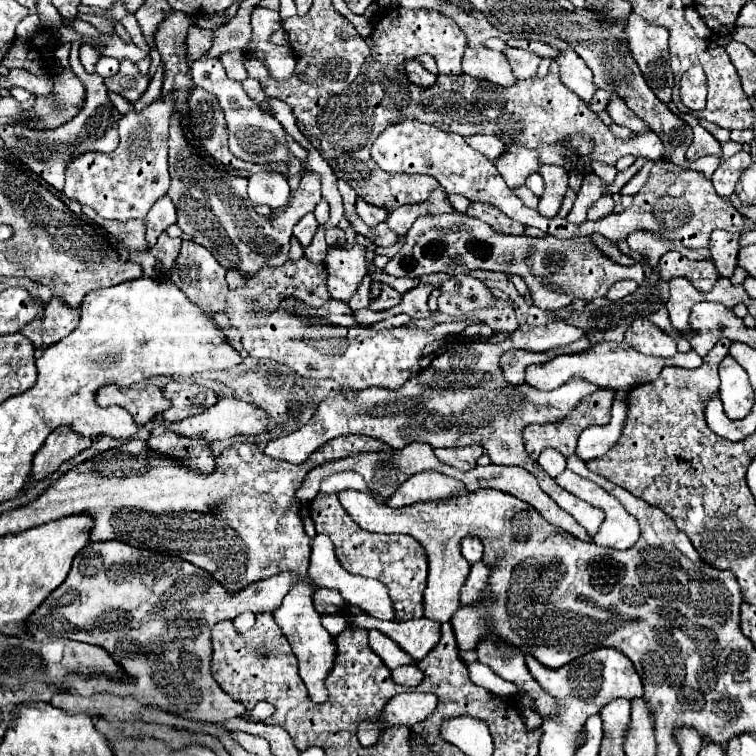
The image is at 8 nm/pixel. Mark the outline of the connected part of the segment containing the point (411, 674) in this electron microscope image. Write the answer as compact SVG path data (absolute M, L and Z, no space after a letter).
M403 665L391 671L395 683L405 685L405 687L417 687L423 681L423 673L417 665Z

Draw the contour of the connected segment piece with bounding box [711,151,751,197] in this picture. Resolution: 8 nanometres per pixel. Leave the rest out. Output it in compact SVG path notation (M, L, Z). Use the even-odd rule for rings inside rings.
M741 151L737 155L733 155L731 159L723 161L719 165L719 169L713 173L713 185L717 195L721 197L731 197L735 191L735 185L741 177L741 173L751 165L751 155L747 151Z

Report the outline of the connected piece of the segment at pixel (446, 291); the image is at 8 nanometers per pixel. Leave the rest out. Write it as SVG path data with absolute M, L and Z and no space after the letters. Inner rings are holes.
M455 275L441 287L439 311L447 317L465 317L475 311L491 309L497 305L497 299L485 287L483 281L477 281L469 275Z

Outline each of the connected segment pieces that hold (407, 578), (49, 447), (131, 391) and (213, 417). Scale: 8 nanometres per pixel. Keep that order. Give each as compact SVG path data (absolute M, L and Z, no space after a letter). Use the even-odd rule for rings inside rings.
M317 495L311 501L311 519L315 519L317 533L325 533L333 545L339 563L357 575L375 577L381 581L393 601L399 621L417 619L423 615L423 589L427 585L427 555L425 549L409 535L379 535L363 531L341 507L337 495ZM391 549L391 553L387 551Z
M59 427L57 431L53 431L53 435L47 437L47 441L37 451L37 455L33 459L33 469L31 469L31 475L29 475L29 483L45 479L53 471L57 471L59 465L73 459L81 451L89 449L95 443L95 439L97 437L79 437L71 429Z
M107 385L97 391L97 405L109 407L119 405L127 409L137 425L149 423L153 417L161 415L165 409L171 407L171 401L167 401L155 385L129 385L129 387L117 387Z
M229 397L229 399L219 399L213 407L209 407L207 411L195 415L195 417L189 417L189 419L183 419L183 421L177 421L177 423L165 423L165 427L177 435L183 435L183 437L189 437L189 439L203 439L205 443L213 443L213 441L223 441L223 439L229 439L229 437L235 437L235 435L259 435L259 433L265 433L267 427L269 427L269 417L263 409L251 405L251 403L245 403L241 399L235 399L235 397Z

